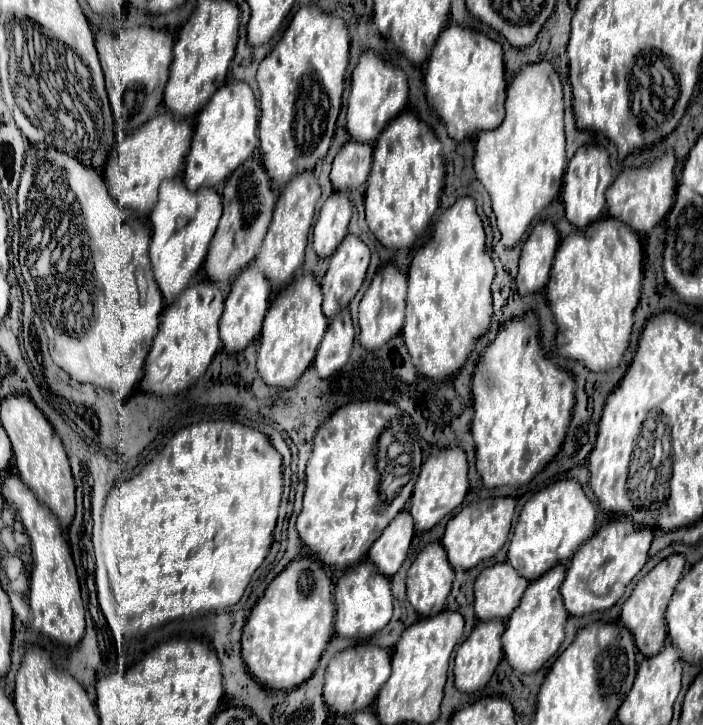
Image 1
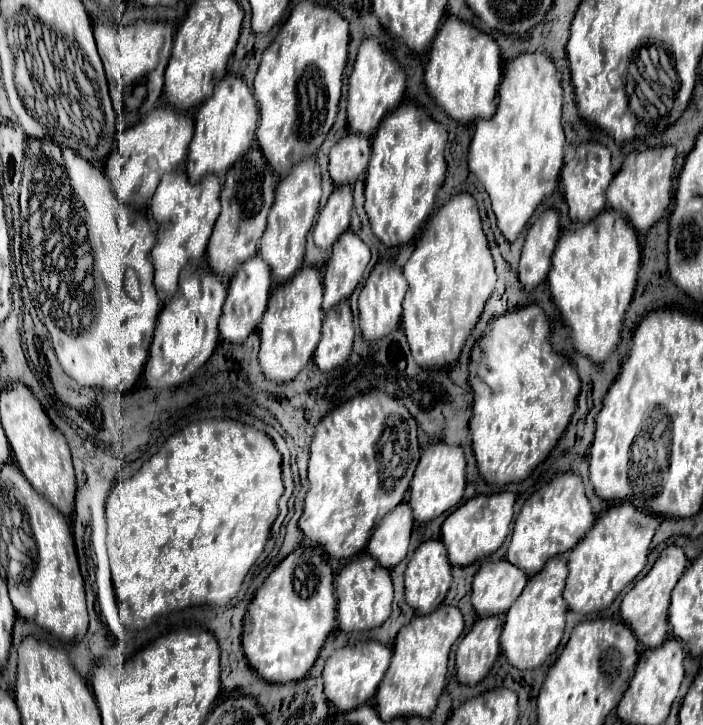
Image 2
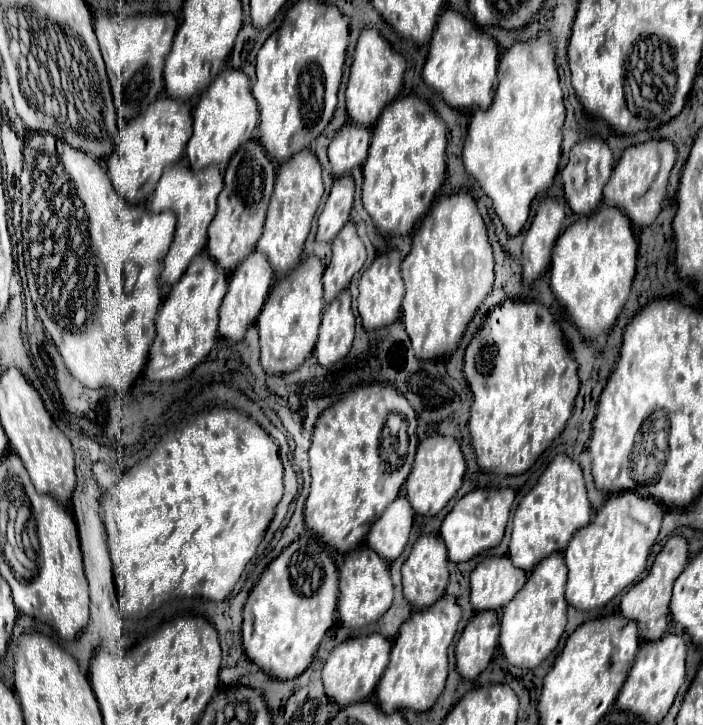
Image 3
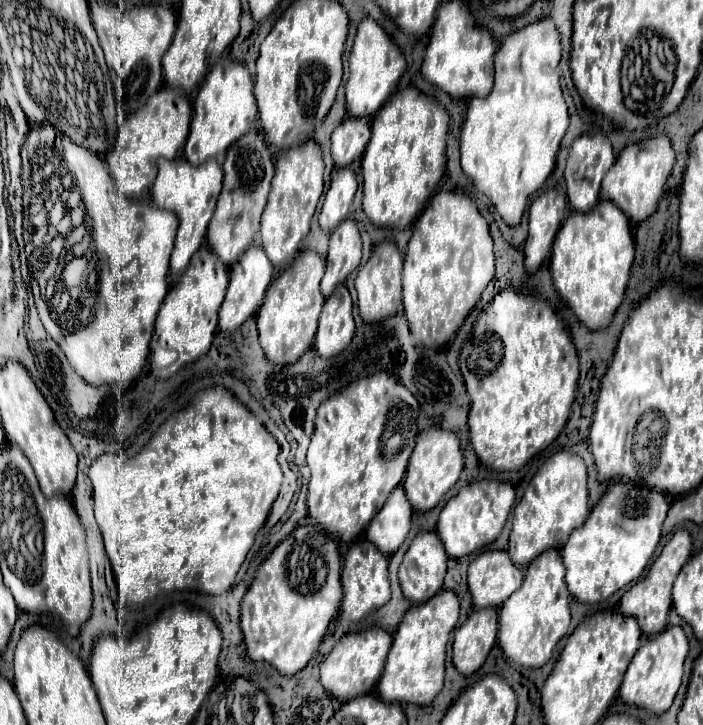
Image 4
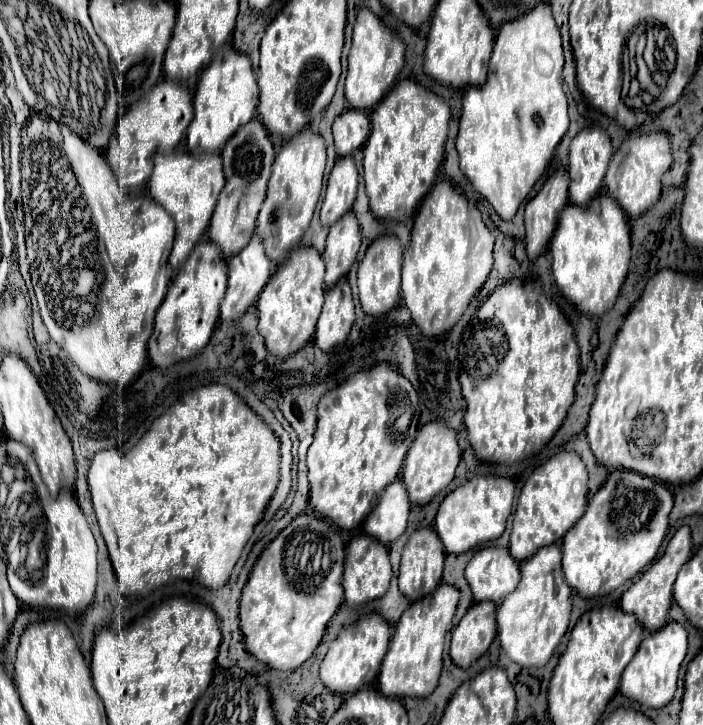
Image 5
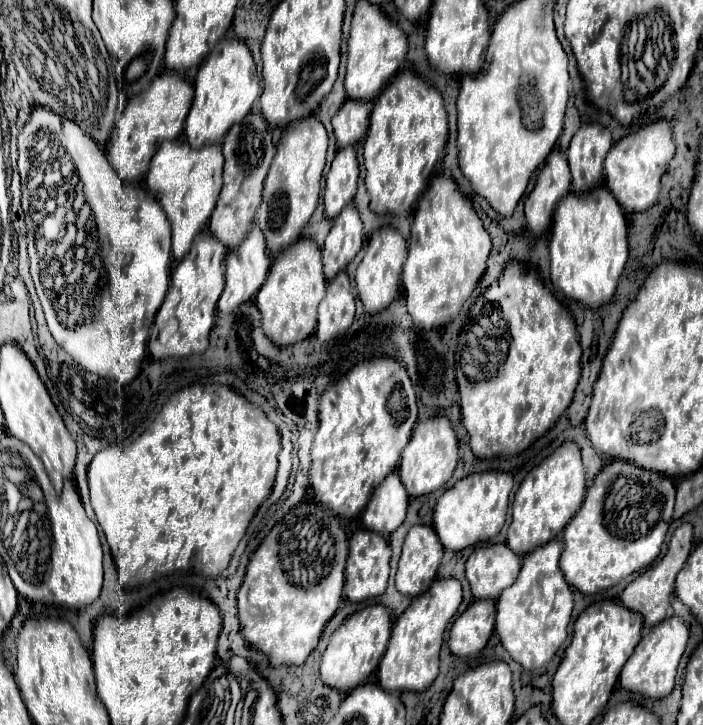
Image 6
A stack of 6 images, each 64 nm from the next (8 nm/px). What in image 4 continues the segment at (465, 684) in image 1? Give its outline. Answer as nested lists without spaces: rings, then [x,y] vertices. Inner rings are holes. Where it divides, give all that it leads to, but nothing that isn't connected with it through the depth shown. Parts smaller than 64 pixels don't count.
[[[496,608],[474,610],[468,620],[456,630],[452,644],[452,662],[460,674],[470,676],[484,664],[490,648],[496,642],[496,630]]]

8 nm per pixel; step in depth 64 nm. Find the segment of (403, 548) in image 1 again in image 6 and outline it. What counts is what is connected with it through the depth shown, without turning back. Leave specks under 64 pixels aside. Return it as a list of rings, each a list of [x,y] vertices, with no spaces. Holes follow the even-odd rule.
[[[392,472],[382,480],[382,484],[372,492],[368,506],[362,512],[364,528],[390,536],[404,520],[408,506],[408,492],[400,484],[398,472]]]

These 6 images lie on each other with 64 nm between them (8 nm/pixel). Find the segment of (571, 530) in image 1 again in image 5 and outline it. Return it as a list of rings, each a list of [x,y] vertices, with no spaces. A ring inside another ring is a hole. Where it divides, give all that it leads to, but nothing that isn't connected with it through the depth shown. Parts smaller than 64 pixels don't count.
[[[566,450],[554,454],[544,466],[538,466],[530,474],[518,496],[512,534],[510,534],[510,552],[518,562],[532,556],[538,548],[562,540],[564,532],[568,532],[568,528],[572,528],[572,524],[584,514],[588,500],[586,484],[588,484],[588,474],[580,456],[576,452],[566,452]]]

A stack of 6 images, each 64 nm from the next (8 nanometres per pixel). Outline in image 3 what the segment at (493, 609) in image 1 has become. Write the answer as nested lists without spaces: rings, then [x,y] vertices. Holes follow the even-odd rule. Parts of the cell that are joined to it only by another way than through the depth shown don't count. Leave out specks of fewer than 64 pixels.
[[[488,556],[470,574],[470,602],[476,612],[500,610],[524,582],[526,572],[514,568],[508,556]]]

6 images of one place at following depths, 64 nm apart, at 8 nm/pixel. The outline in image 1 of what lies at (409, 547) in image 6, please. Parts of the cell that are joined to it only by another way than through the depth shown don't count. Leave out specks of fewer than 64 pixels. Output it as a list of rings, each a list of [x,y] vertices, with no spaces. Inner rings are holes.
[[[430,542],[414,558],[406,574],[406,596],[420,616],[434,616],[446,606],[454,580],[446,550],[440,542]]]

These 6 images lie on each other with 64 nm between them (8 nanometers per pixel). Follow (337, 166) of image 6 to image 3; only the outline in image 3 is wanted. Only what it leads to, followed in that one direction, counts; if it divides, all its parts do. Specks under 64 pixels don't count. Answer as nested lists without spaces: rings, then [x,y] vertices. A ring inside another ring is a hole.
[[[340,176],[328,194],[322,214],[318,216],[318,240],[332,242],[340,228],[350,220],[354,200],[354,180],[352,176]]]

